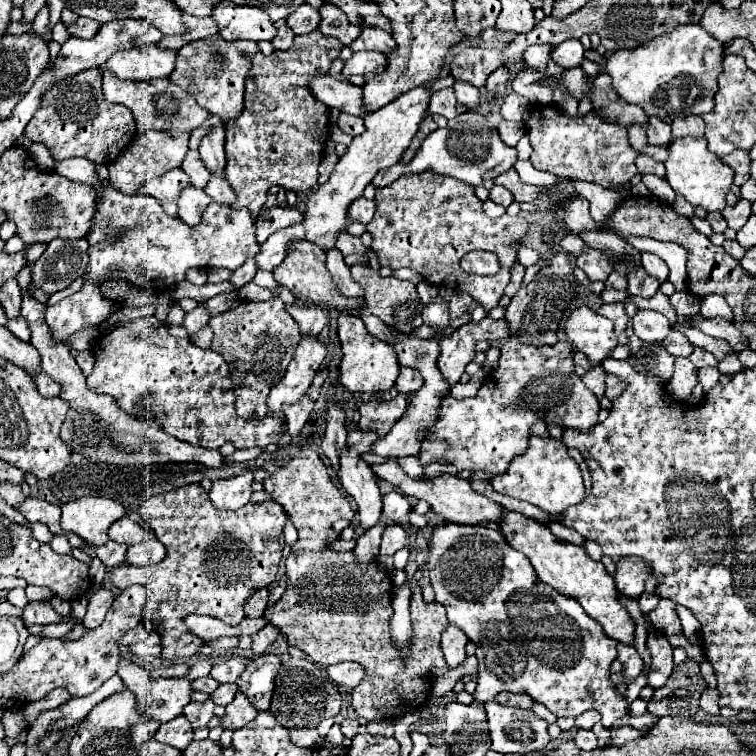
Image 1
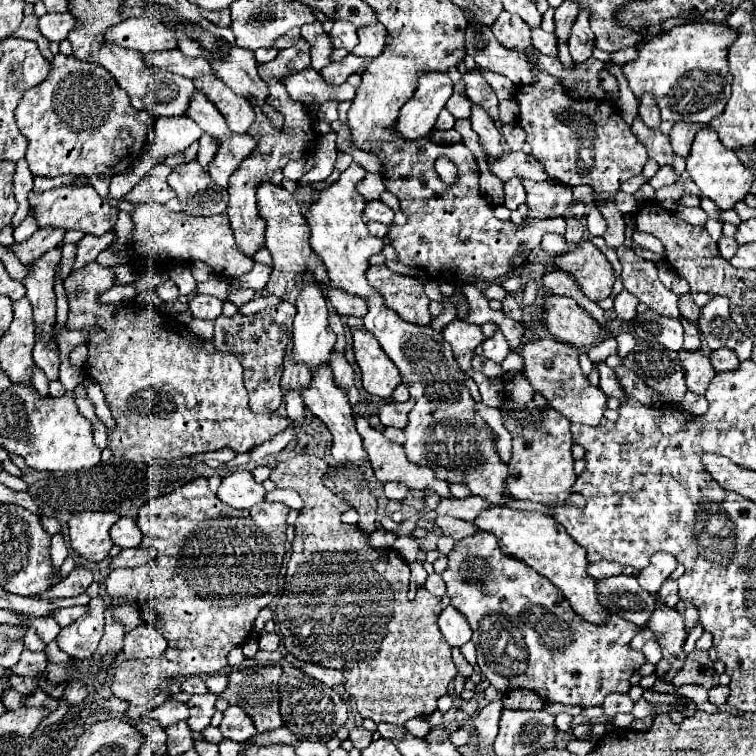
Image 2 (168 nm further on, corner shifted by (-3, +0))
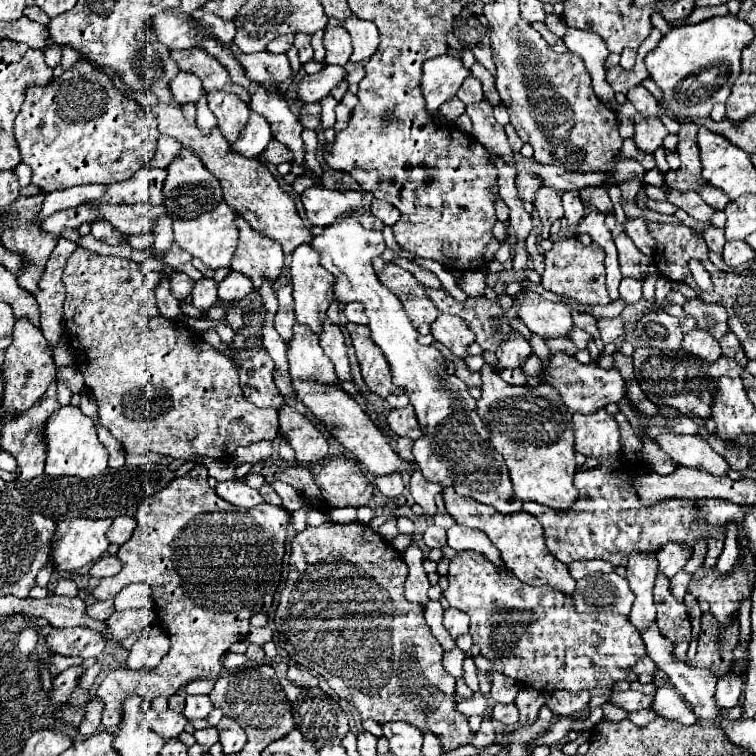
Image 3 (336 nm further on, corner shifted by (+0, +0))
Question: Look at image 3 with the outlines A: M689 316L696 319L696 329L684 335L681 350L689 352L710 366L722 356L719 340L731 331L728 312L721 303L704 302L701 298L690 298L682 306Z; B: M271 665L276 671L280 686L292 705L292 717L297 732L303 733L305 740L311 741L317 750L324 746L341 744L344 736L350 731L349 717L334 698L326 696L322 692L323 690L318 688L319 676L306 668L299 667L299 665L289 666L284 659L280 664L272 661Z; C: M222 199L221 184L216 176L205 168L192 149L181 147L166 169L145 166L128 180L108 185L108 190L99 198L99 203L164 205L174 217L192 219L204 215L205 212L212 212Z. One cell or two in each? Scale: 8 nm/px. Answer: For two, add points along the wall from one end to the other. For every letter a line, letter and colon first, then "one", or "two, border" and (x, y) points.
A: two, border (697, 327), (704, 328), (718, 341)
B: two, border (289, 666), (286, 676), (296, 686), (317, 687)
C: two, border (166, 169), (166, 177), (162, 187), (163, 204)

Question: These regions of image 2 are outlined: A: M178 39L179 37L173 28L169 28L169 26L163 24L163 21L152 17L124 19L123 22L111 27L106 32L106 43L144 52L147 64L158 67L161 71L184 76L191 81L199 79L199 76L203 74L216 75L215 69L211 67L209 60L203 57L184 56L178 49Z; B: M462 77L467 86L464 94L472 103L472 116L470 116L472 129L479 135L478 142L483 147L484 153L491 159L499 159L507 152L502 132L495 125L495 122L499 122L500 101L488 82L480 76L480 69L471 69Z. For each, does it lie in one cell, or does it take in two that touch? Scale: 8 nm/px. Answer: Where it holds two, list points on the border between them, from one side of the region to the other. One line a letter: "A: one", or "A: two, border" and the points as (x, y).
A: two, border (177, 49), (151, 51), (145, 54)
B: two, border (472, 104), (474, 103), (480, 107), (494, 123)

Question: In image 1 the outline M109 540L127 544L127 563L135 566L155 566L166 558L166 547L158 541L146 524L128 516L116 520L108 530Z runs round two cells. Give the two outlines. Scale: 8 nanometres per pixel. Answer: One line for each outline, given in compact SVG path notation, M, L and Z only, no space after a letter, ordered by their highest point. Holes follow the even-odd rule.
M125 515L111 524L111 528L107 533L109 540L127 544L128 547L138 544L152 535L151 529L146 524L136 522Z
M156 535L129 546L127 553L127 563L135 566L155 566L166 558L166 547L158 541Z

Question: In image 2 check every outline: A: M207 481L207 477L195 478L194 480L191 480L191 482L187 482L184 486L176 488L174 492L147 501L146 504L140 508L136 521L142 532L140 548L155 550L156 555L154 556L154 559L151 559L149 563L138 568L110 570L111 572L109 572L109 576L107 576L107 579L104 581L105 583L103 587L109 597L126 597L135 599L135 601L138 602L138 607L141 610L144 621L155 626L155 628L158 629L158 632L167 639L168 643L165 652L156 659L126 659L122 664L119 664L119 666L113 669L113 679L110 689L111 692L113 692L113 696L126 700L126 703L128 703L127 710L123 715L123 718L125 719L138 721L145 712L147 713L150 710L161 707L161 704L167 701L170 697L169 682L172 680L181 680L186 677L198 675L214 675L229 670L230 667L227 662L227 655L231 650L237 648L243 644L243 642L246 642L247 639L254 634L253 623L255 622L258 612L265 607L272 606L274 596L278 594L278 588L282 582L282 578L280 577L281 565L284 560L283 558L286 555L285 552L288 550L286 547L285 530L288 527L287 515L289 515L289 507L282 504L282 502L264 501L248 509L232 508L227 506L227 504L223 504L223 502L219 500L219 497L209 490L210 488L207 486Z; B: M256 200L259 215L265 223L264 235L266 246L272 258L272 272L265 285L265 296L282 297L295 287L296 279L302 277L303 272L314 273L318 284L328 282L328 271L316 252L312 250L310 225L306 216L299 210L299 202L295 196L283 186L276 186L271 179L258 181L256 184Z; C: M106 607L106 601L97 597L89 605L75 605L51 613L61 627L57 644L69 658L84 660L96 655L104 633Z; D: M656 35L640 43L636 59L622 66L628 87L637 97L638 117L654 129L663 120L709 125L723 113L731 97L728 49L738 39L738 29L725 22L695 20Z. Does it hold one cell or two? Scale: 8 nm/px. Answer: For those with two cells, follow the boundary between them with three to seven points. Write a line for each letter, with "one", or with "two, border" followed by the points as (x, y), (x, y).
A: one
B: one
C: two, border (88, 605), (88, 610), (85, 614), (61, 627)
D: two, border (635, 96), (649, 92), (653, 96), (661, 120)

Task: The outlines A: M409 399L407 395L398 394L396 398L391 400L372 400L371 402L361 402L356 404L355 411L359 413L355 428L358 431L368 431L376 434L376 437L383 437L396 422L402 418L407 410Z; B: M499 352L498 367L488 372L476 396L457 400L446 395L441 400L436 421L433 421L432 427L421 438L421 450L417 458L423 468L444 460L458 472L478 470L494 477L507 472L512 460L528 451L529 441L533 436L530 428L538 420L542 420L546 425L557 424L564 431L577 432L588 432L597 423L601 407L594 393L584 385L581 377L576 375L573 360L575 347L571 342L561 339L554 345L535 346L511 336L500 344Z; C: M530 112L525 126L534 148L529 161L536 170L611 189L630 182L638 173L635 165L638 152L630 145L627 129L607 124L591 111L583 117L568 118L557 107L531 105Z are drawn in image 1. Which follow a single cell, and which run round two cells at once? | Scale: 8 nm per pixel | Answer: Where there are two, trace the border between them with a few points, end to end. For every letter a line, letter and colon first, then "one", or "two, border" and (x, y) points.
A: one
B: one
C: one

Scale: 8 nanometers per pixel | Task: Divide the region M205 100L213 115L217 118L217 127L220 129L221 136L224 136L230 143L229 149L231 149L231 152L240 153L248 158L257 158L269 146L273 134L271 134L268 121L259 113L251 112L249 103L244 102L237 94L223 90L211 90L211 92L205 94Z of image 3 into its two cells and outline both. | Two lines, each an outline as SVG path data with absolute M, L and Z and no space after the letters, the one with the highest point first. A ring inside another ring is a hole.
M223 90L207 92L205 100L217 118L221 136L224 136L228 143L236 141L251 116L249 103L244 102L237 94Z
M251 112L247 124L240 131L238 139L230 143L229 149L244 157L257 158L269 146L271 139L273 139L273 134L271 134L268 121L259 113Z

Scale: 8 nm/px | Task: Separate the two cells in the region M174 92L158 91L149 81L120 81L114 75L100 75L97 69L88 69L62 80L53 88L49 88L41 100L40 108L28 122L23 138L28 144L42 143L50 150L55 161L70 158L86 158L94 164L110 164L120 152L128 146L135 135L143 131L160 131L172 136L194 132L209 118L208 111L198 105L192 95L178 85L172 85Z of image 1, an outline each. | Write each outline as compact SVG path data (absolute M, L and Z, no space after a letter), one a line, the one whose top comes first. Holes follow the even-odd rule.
M88 69L49 88L40 108L28 122L23 138L28 144L42 143L55 161L86 158L94 164L110 164L137 135L133 114L121 104L108 103L102 92L103 75Z
M105 73L103 75L102 92L108 103L121 104L129 108L135 120L137 133L143 131L160 131L172 136L183 135L183 133L194 132L201 124L209 118L208 111L198 105L192 95L185 92L178 85L172 85L174 92L158 91L154 84L149 81L120 81L114 75Z

